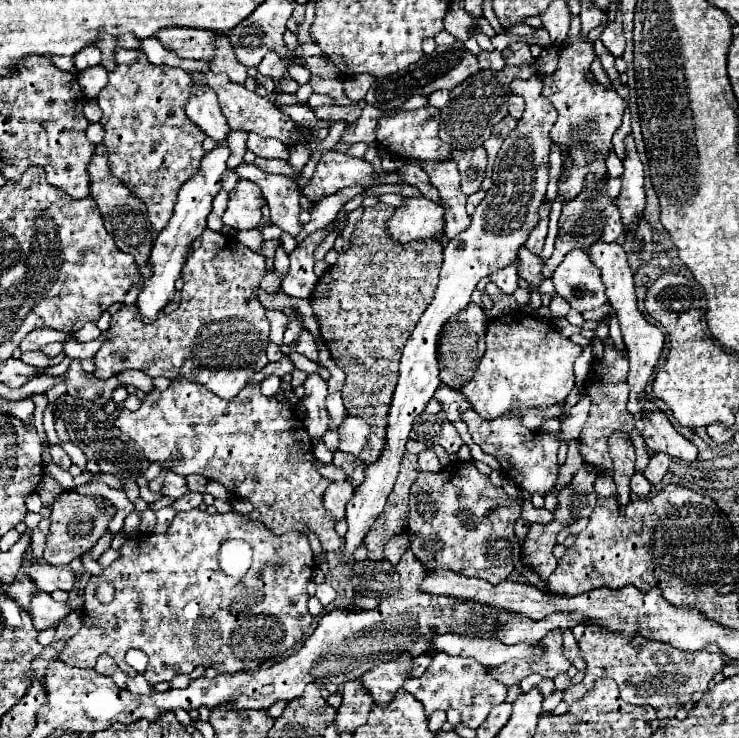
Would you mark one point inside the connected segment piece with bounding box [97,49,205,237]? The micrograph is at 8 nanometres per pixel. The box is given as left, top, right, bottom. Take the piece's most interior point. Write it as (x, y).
(153, 148)

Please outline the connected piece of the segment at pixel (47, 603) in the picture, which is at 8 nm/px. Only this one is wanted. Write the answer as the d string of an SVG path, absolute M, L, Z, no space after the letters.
M37 593L31 601L31 619L37 631L57 627L63 617L71 613L69 603L57 603L49 593Z

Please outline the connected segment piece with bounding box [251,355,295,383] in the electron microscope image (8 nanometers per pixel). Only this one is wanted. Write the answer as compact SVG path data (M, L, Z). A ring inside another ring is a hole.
M283 355L283 359L279 359L279 361L275 361L275 363L269 363L265 369L261 369L251 381L255 383L255 381L263 381L267 375L277 375L277 377L283 377L285 373L293 373L293 369L295 369L295 365L293 365L293 361L291 361L291 357L289 355Z

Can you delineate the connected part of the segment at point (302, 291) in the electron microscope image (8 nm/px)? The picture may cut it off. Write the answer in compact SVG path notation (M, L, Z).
M335 219L333 223L329 223L325 229L319 229L315 233L311 233L309 237L305 237L295 249L293 253L289 253L291 259L291 267L289 273L283 279L281 291L291 295L291 297L311 297L319 277L313 273L313 251L321 245L321 241L331 233L331 231L343 231L347 225L347 219Z

